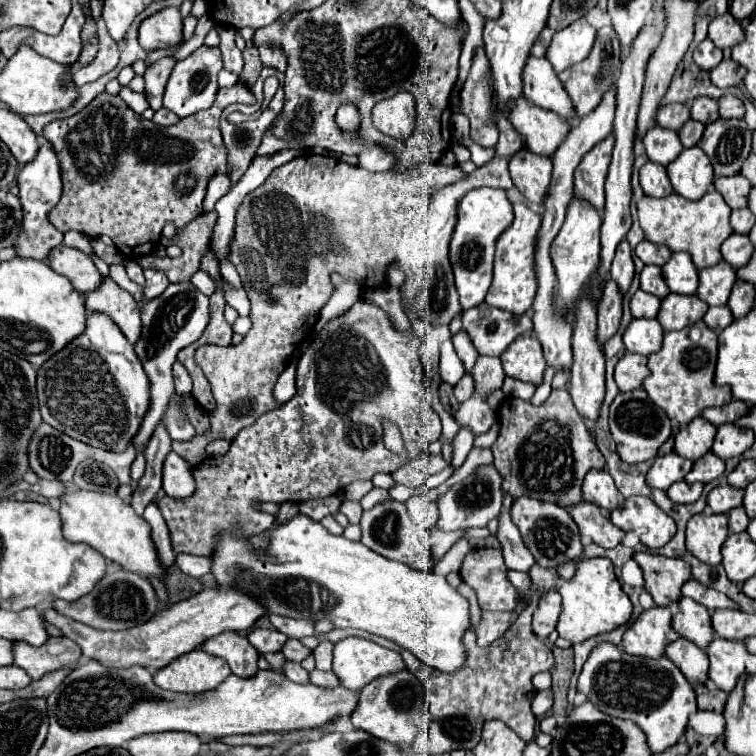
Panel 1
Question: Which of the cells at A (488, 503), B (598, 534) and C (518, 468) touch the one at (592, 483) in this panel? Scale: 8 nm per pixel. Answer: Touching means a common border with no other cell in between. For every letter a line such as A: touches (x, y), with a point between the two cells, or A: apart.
A: apart
B: touches (596, 505)
C: touches (583, 478)

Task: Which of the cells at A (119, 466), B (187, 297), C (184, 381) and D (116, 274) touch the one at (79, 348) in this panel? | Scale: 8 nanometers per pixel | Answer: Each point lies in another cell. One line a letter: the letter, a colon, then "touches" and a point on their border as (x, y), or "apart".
A: touches (115, 450)
B: touches (149, 389)
C: apart
D: apart

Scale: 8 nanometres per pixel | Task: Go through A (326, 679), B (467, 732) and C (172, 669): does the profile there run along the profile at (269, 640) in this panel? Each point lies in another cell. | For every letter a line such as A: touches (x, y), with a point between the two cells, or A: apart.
A: apart
B: touches (280, 632)
C: apart

